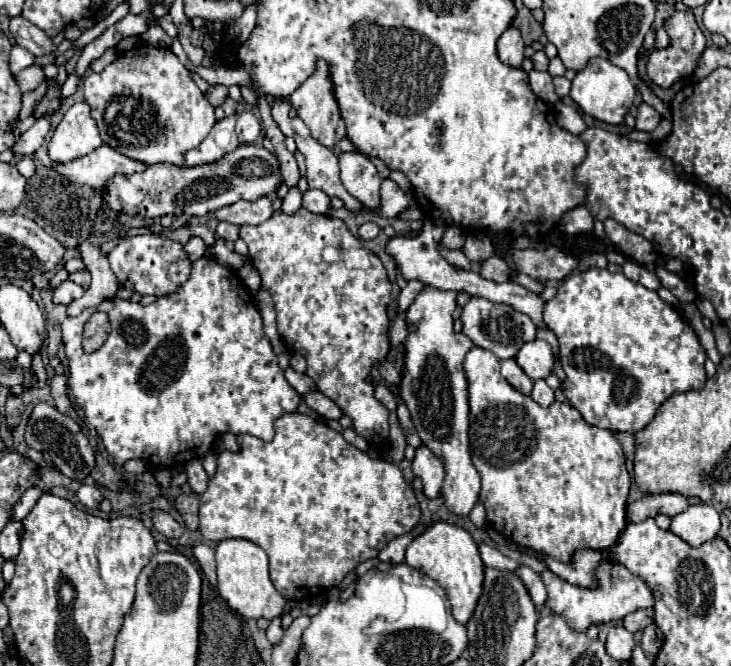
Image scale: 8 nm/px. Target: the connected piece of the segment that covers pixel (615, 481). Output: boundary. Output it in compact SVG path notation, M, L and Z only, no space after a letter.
M474 347L468 351L464 359L464 371L468 377L468 391L470 391L470 453L472 453L472 463L480 473L482 479L482 491L480 491L480 503L486 507L486 517L488 523L502 533L506 539L516 541L522 547L532 547L536 551L548 553L560 561L570 561L572 553L576 549L606 549L618 541L618 535L624 531L628 525L626 521L626 499L628 499L628 489L630 489L630 477L626 471L624 463L624 451L622 445L616 441L616 437L608 429L600 429L594 425L588 425L584 417L568 403L558 403L554 401L550 407L540 407L536 401L532 401L528 395L522 395L516 391L502 375L500 375L500 361L492 351L486 351L482 347Z

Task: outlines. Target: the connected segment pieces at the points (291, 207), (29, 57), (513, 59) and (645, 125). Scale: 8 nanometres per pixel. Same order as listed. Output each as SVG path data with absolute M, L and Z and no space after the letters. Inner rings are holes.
M290 187L288 195L284 197L282 211L288 213L288 215L292 215L292 213L296 213L300 209L300 205L302 205L302 193L300 193L300 189L298 187Z
M14 45L12 53L10 53L10 71L14 75L18 75L24 67L30 67L30 65L34 65L34 55L28 53L28 51L24 51L22 47Z
M510 27L506 33L502 33L498 41L498 57L502 63L510 67L520 67L524 61L524 41L516 27Z
M642 103L636 113L636 129L638 131L654 131L658 127L660 119L662 119L662 115L654 107Z

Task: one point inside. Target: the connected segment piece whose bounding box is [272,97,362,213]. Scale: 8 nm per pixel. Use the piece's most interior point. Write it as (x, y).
(321, 164)

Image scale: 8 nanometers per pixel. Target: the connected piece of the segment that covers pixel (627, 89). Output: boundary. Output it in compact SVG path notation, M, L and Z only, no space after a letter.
M600 57L592 59L584 71L576 73L576 77L572 81L572 89L570 89L570 97L580 105L580 109L584 113L592 115L598 121L610 123L610 125L624 123L626 109L632 107L634 95L636 95L636 87L632 85L628 73Z

